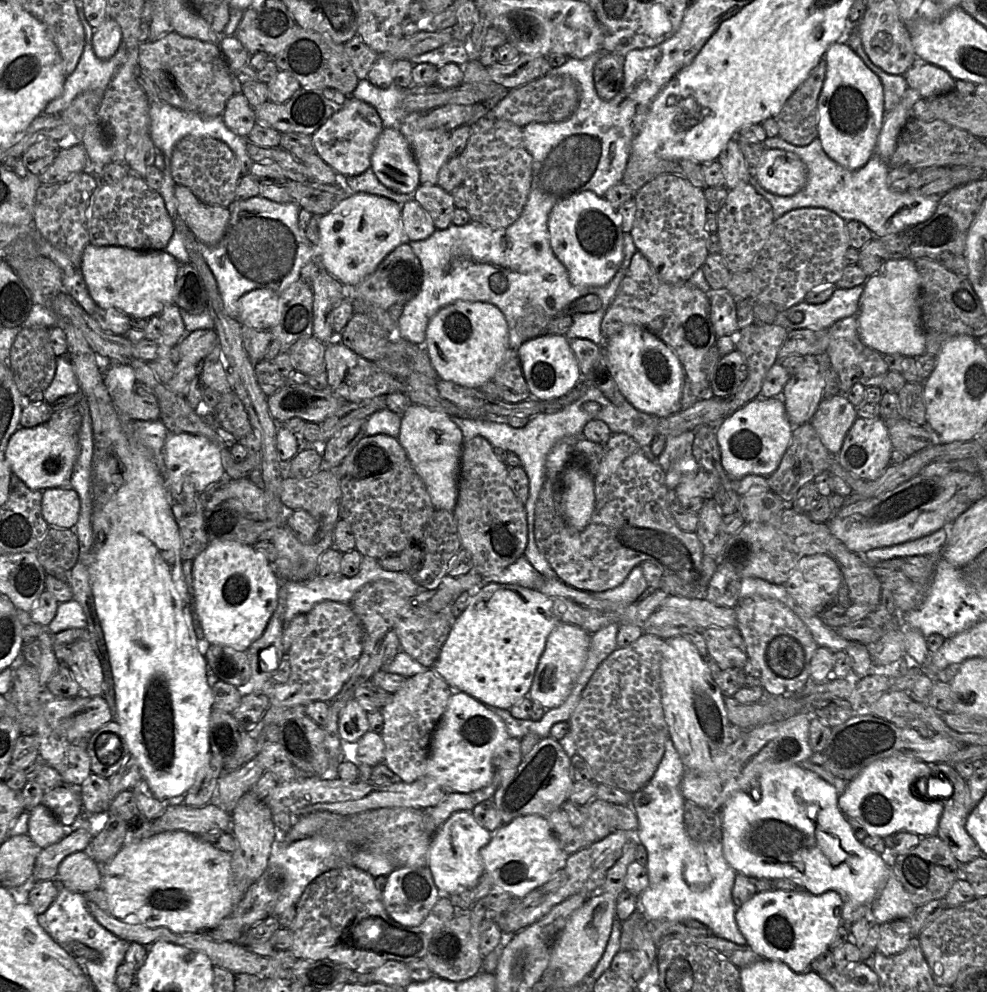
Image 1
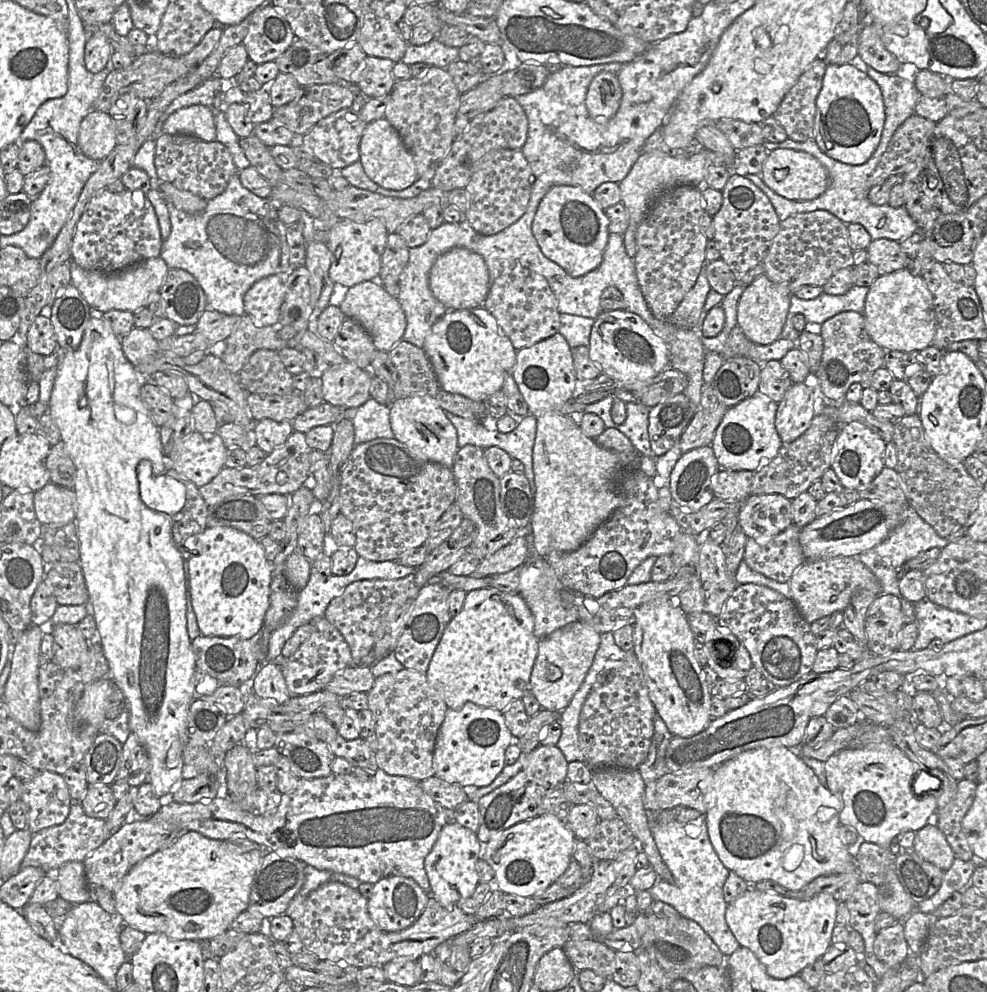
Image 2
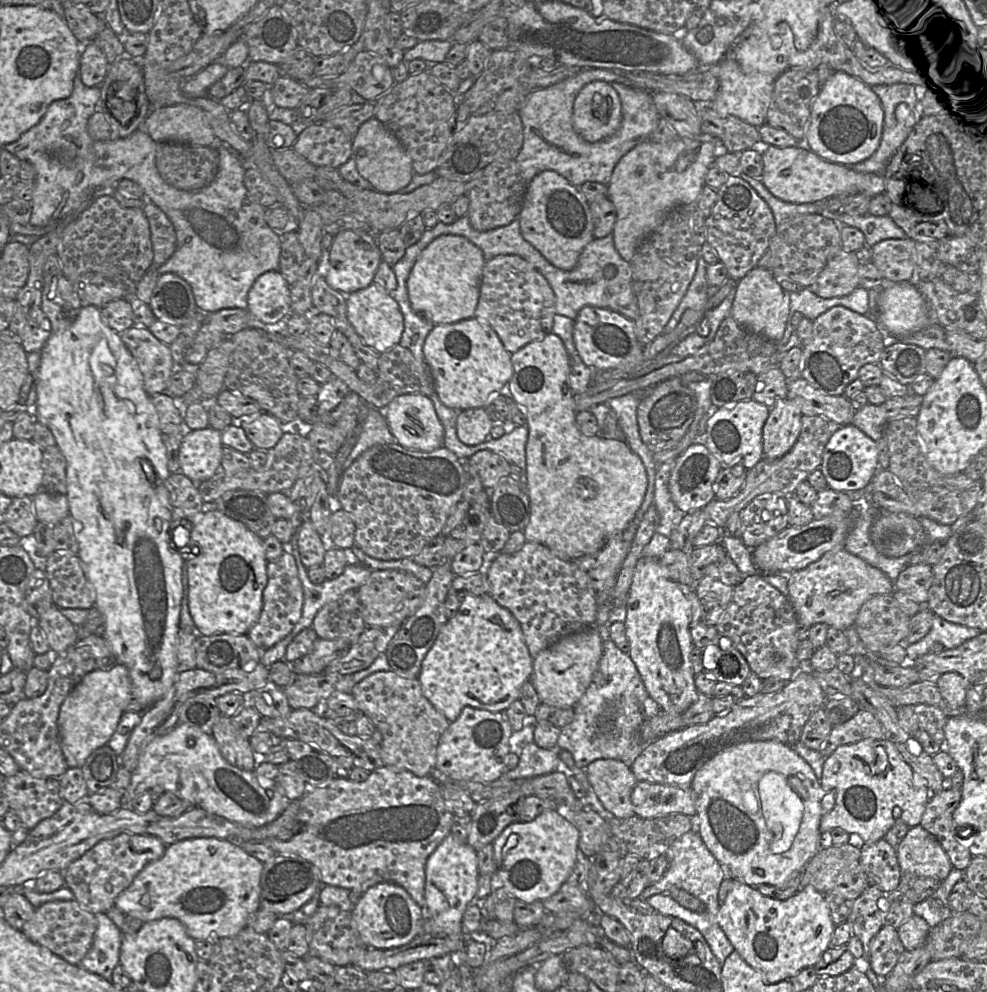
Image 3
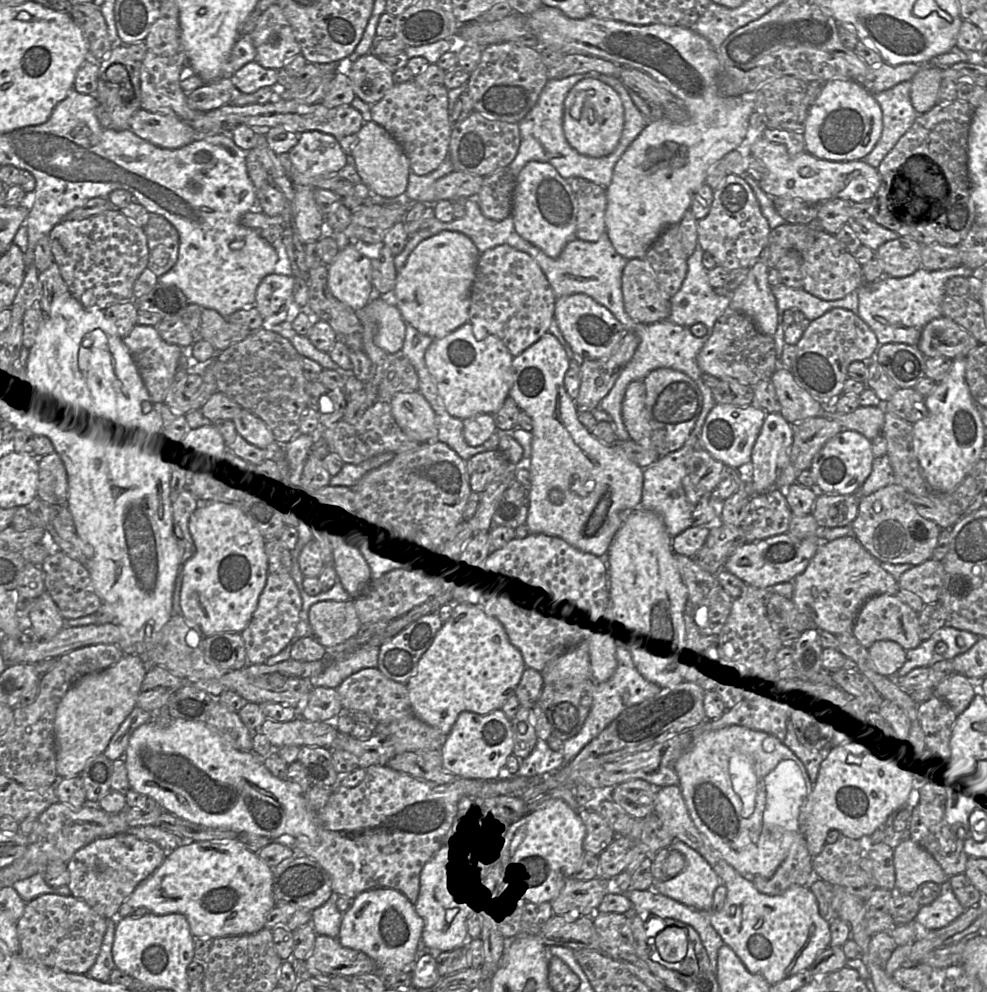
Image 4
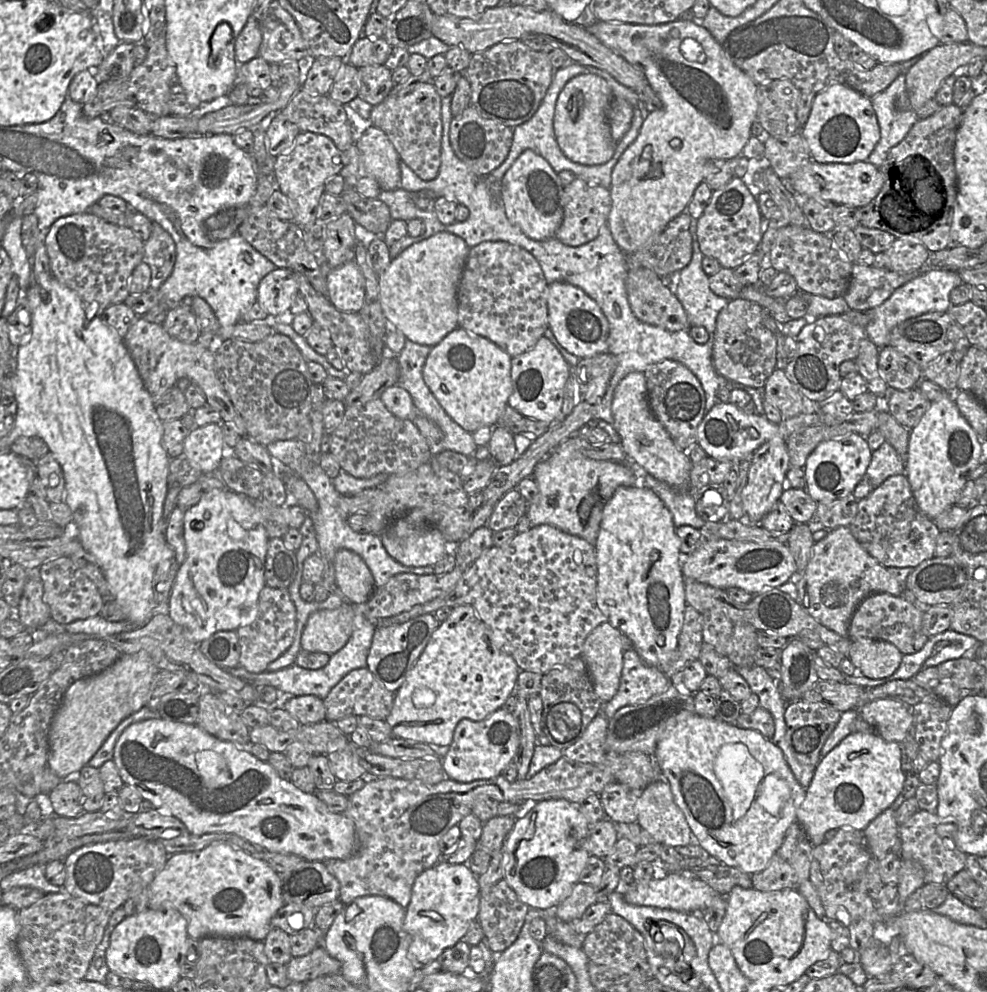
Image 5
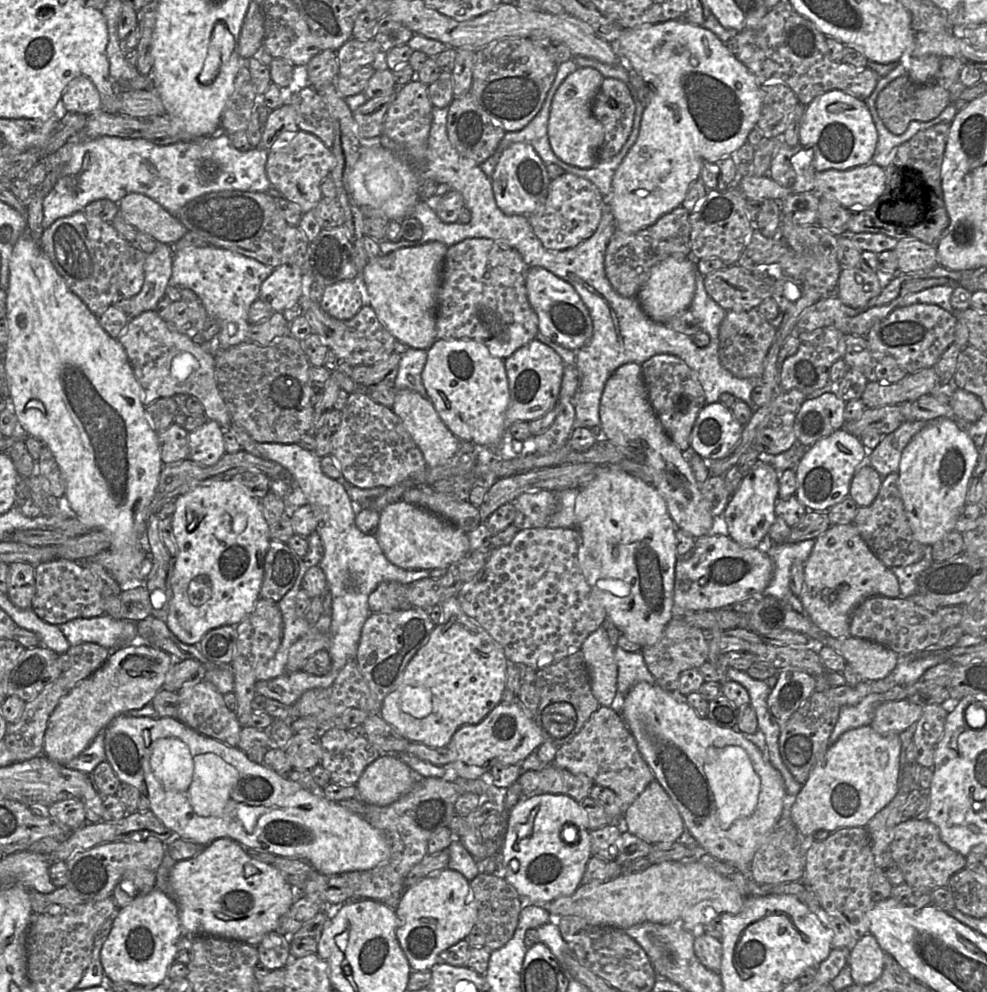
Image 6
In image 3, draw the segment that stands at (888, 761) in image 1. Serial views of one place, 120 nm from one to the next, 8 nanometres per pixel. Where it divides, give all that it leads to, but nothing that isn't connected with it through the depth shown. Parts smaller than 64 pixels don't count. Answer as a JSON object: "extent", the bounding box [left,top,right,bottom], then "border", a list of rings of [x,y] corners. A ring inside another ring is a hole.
{"extent":[820,739,934,843],"border":[[[864,739],[842,745],[823,763],[822,789],[835,791],[835,806],[820,820],[820,832],[827,835],[834,828],[842,828],[849,834],[858,834],[865,843],[875,843],[900,819],[910,828],[918,826],[934,791],[926,779],[916,773],[903,760],[893,743],[886,739]]]}

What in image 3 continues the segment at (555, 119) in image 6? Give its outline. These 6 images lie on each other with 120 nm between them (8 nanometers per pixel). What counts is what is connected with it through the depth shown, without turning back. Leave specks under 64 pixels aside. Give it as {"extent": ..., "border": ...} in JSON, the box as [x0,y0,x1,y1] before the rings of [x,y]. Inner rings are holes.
{"extent":[573,81,621,141],"border":[[[593,81],[579,91],[573,106],[573,126],[585,141],[607,139],[617,132],[621,123],[621,101],[608,82]]]}

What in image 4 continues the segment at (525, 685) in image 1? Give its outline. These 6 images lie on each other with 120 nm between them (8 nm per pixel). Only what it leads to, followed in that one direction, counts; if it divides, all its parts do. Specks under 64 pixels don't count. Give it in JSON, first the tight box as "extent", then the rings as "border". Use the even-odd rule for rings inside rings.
{"extent":[406,604,526,735],"border":[[[457,604],[451,618],[437,632],[428,650],[421,656],[416,673],[406,683],[411,707],[426,724],[448,735],[463,711],[486,715],[501,709],[514,694],[526,665],[521,652],[510,642],[500,622],[482,610],[467,604]]]}

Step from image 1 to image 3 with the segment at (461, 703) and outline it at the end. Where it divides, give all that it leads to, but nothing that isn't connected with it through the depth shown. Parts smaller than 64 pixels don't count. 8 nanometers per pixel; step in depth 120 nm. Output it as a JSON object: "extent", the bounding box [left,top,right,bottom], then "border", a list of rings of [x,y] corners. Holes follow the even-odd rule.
{"extent":[436,706,514,782],"border":[[[465,706],[459,717],[450,722],[437,747],[436,768],[455,780],[492,782],[504,774],[504,757],[510,752],[510,738],[514,731],[503,712],[490,712]]]}

